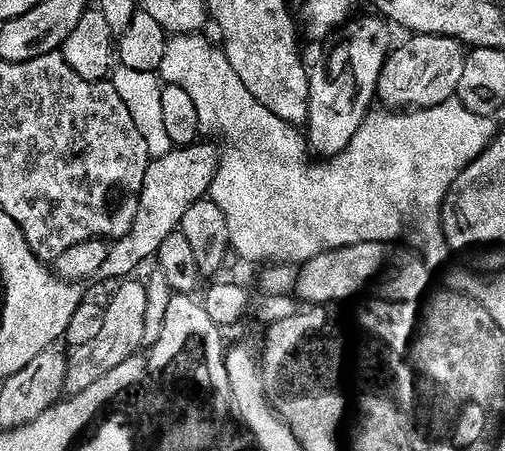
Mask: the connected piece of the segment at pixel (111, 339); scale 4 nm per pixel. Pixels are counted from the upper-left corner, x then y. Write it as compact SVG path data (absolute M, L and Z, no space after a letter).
M135 281L120 282L118 284L120 287L112 293L111 300L106 301L103 308L104 324L101 333L89 344L74 348L66 356L67 376L64 379L64 385L68 396L89 389L89 385L93 385L93 381L101 381L101 377L105 377L105 373L109 373L109 369L117 369L117 365L121 365L121 361L140 354L145 337L147 288L142 282L131 282Z

